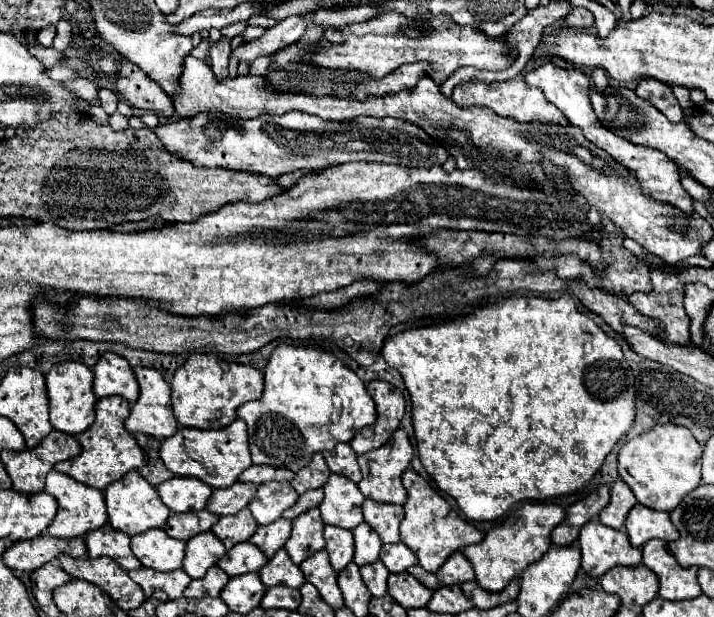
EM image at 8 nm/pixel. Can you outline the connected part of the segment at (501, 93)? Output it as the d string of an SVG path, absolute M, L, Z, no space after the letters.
M517 76L513 80L507 82L493 82L493 84L485 84L485 82L463 82L459 86L453 88L453 102L459 106L487 106L491 108L495 114L499 116L509 116L515 118L517 122L549 122L549 124L561 124L561 126L569 126L569 120L563 116L563 112L559 108L555 108L551 102L545 100L543 92L539 88L527 86L523 76Z

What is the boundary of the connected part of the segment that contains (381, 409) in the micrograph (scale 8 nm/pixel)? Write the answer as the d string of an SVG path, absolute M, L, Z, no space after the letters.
M373 380L367 384L367 390L371 394L371 398L375 400L377 406L377 420L371 426L371 436L365 438L361 432L355 434L355 438L351 440L351 448L357 454L365 454L373 448L381 448L391 434L399 428L401 418L405 414L405 400L401 390L393 388L389 382L381 382L381 380Z

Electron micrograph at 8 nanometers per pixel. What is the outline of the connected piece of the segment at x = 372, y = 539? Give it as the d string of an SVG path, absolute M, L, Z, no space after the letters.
M363 522L357 528L353 528L353 538L355 538L355 564L357 566L373 564L379 558L383 544L377 532Z

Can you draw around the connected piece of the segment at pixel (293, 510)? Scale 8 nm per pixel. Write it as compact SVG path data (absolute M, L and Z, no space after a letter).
M317 488L317 490L309 490L309 492L301 494L299 500L297 500L291 508L287 508L287 510L283 512L283 518L293 520L293 518L297 518L299 514L303 514L303 512L307 512L307 510L319 506L321 500L323 500L323 490L321 490L321 488Z

